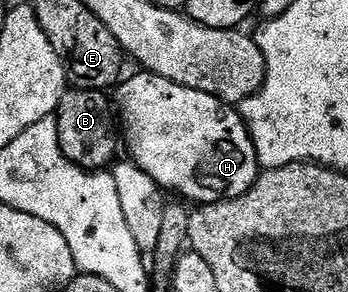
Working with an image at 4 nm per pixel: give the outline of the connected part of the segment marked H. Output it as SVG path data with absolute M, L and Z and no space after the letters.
M145 70L124 78L114 95L120 126L125 126L130 160L155 179L162 190L210 205L245 194L257 181L261 168L253 137L236 106Z

